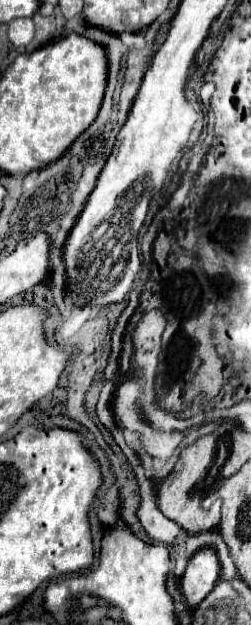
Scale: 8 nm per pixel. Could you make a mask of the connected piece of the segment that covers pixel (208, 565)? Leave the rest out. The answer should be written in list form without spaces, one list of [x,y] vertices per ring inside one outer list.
[[[200,549],[186,565],[180,591],[188,607],[196,607],[218,583],[218,557],[212,549]]]

